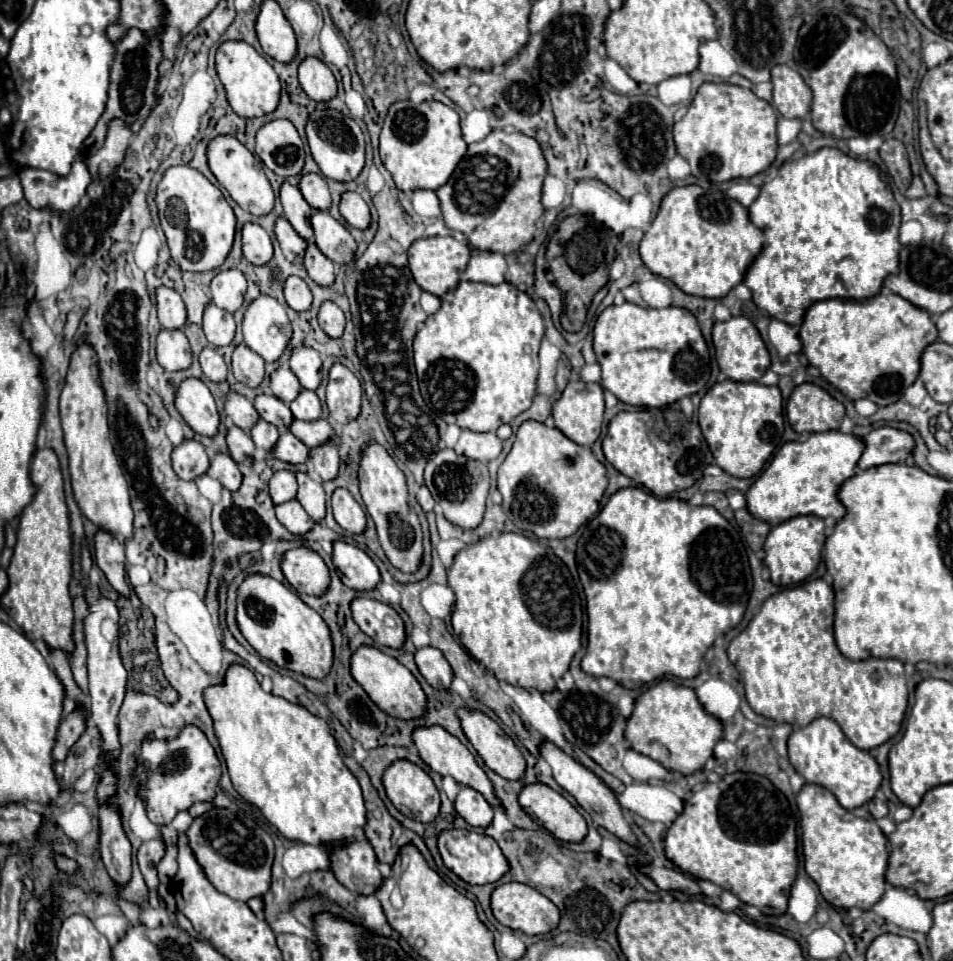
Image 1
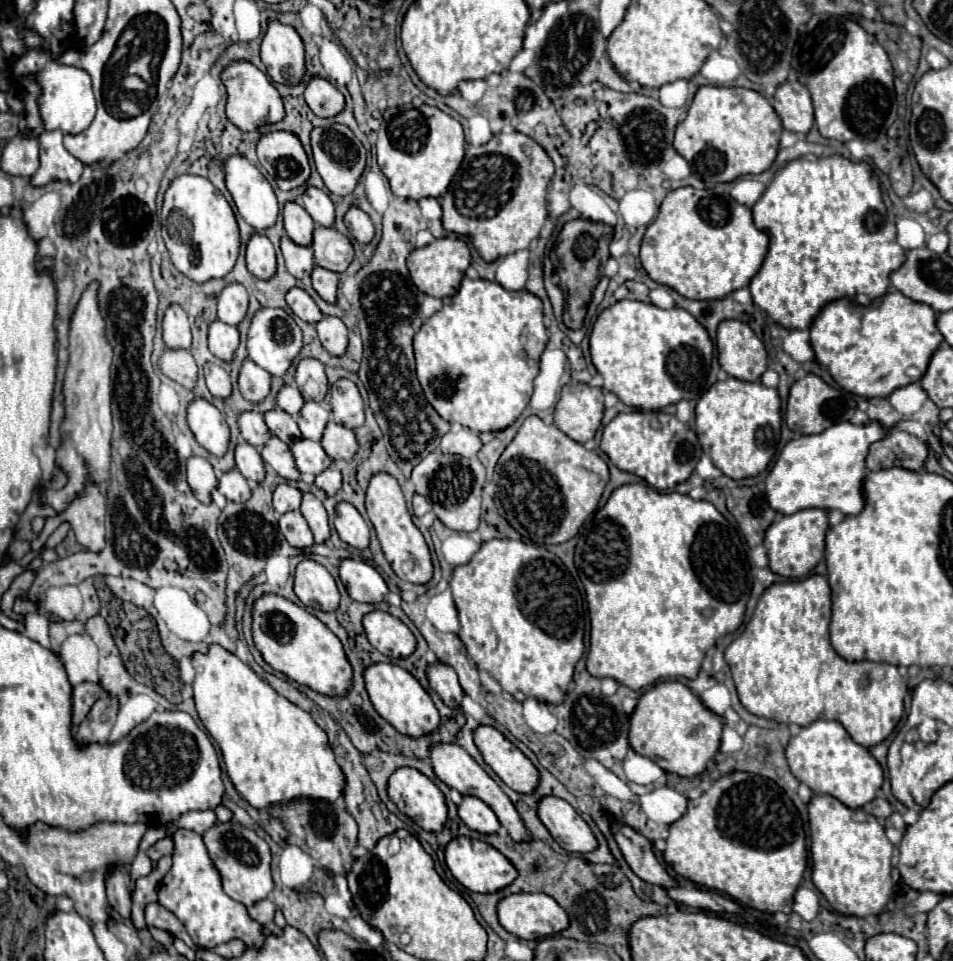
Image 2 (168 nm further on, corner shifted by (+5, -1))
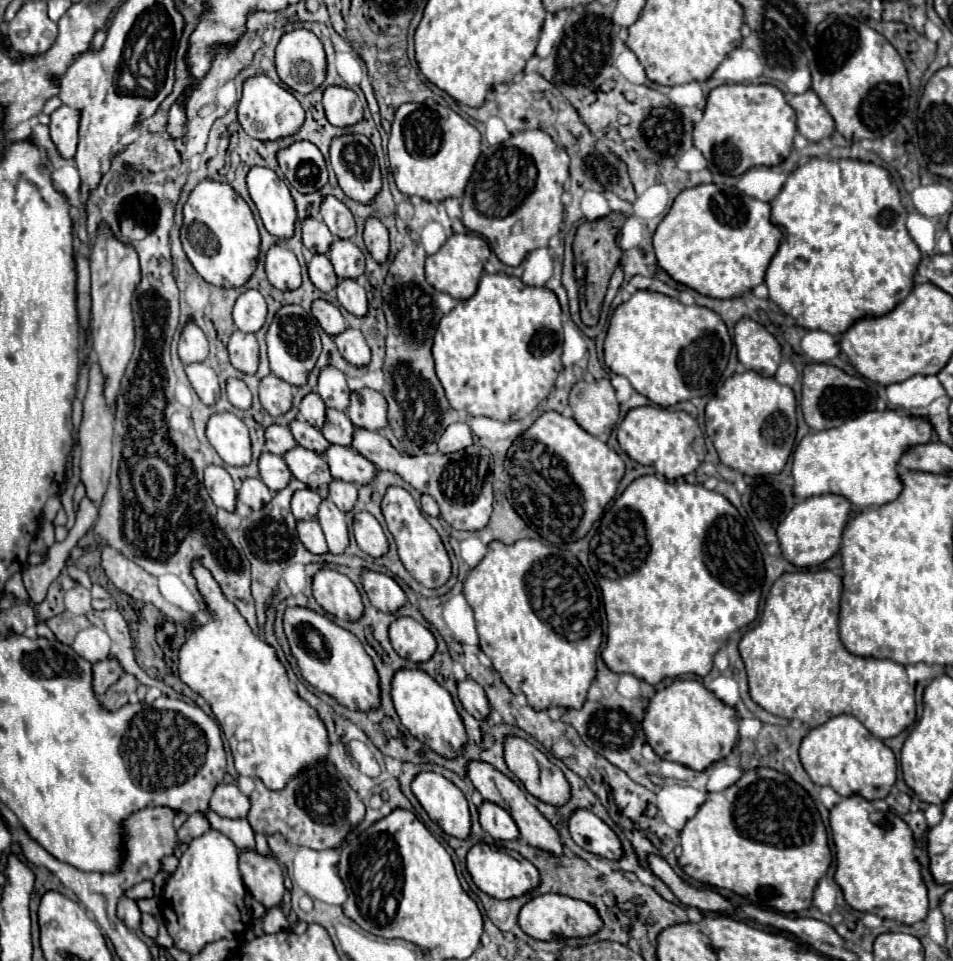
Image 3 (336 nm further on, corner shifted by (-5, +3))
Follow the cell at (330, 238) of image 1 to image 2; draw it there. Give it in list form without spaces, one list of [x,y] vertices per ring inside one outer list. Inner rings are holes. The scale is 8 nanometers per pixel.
[[[316,224],[312,250],[314,250],[314,262],[318,266],[338,274],[342,274],[354,258],[354,248],[350,240],[332,226],[326,228]]]

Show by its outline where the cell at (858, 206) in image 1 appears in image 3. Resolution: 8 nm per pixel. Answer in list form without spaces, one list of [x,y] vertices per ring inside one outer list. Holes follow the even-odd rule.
[[[812,158],[810,162],[806,162],[804,166],[798,166],[788,176],[784,188],[780,190],[780,194],[770,204],[772,204],[772,224],[780,224],[784,228],[784,240],[782,240],[778,252],[774,254],[774,258],[772,258],[772,262],[766,270],[766,286],[770,290],[770,300],[774,304],[778,304],[782,312],[794,316],[798,326],[808,328],[808,330],[824,330],[828,334],[844,334],[856,320],[876,318],[876,316],[884,316],[884,314],[892,312],[896,308],[896,304],[902,302],[910,294],[910,290],[914,288],[914,274],[916,274],[916,268],[922,260],[922,252],[906,230],[908,212],[900,202],[900,194],[898,194],[896,184],[892,182],[888,170],[884,170],[882,166],[876,166],[872,162],[848,160],[848,158],[846,160]]]

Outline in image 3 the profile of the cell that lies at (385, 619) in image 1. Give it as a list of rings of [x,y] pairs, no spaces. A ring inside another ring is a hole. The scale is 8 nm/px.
[[[398,618],[390,626],[390,642],[398,656],[410,662],[426,662],[436,652],[436,640],[428,628],[412,618]]]

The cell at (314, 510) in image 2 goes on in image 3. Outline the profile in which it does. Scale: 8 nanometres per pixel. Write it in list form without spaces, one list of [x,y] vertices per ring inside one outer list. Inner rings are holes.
[[[322,500],[320,512],[318,512],[318,522],[324,530],[328,548],[332,554],[344,554],[348,548],[348,526],[344,514],[336,508],[332,500]]]

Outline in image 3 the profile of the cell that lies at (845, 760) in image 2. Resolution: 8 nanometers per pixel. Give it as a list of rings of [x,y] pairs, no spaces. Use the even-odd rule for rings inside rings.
[[[848,714],[834,716],[826,724],[812,728],[802,740],[800,760],[812,782],[818,786],[830,786],[844,798],[852,794],[866,800],[886,798],[896,782],[894,752],[882,740],[872,736],[860,720]]]

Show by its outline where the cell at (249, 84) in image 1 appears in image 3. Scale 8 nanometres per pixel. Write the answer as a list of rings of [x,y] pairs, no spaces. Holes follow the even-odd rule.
[[[254,76],[244,84],[238,106],[238,122],[242,124],[244,132],[256,140],[280,140],[294,136],[296,130],[300,130],[300,126],[304,124],[304,108],[286,88],[274,84],[268,76]]]

